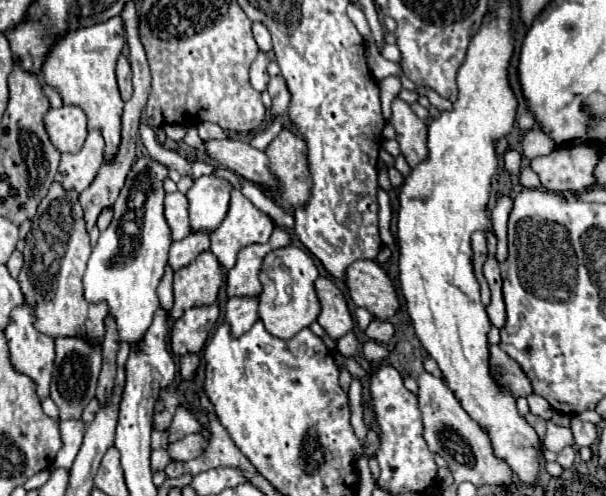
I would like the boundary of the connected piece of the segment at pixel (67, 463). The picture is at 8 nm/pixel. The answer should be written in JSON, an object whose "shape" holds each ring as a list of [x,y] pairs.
{"shape":[[[67,420],[67,422],[61,422],[59,424],[61,428],[61,440],[63,440],[63,446],[55,458],[55,466],[59,468],[65,468],[69,470],[73,466],[73,460],[81,448],[81,442],[83,442],[83,428],[85,424],[79,420]]]}

